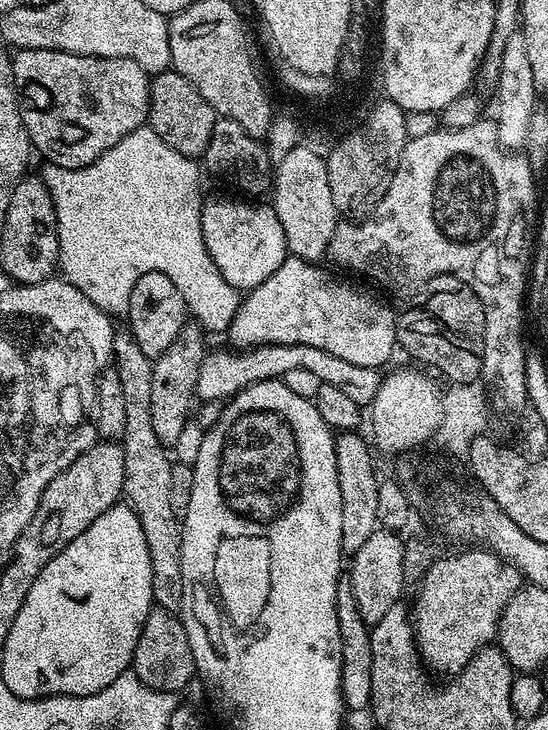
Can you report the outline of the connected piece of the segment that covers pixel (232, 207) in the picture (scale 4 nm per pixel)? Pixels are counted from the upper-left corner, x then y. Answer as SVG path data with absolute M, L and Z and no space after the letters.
M212 196L201 203L202 238L222 278L226 278L226 282L230 282L234 289L251 290L266 282L270 274L278 270L289 251L282 222L272 206L260 204L264 202L249 202L244 198L236 199L240 200L231 200L228 196Z

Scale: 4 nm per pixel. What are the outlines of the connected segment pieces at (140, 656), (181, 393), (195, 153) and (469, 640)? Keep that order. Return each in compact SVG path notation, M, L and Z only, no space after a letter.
M153 607L142 626L138 646L134 646L131 671L146 686L159 692L183 693L182 690L197 675L194 654L190 650L190 638L186 638L183 619L176 612Z
M185 321L169 349L164 350L162 355L153 361L150 414L153 419L154 434L166 448L175 447L182 428L189 421L192 412L189 406L195 401L198 371L208 352L204 339L206 334L196 321Z
M175 70L155 73L151 82L147 127L152 128L154 134L158 134L162 142L166 142L166 146L178 150L178 154L193 158L203 157L218 119L210 102L206 102L206 98L202 98L202 94L194 90L191 82L182 78L182 74Z
M491 550L462 552L458 556L444 556L433 559L426 578L418 585L420 593L414 604L414 631L421 661L436 672L455 674L462 671L475 652L491 645L496 638L497 625L504 608L522 587L520 571L515 566L499 559Z

